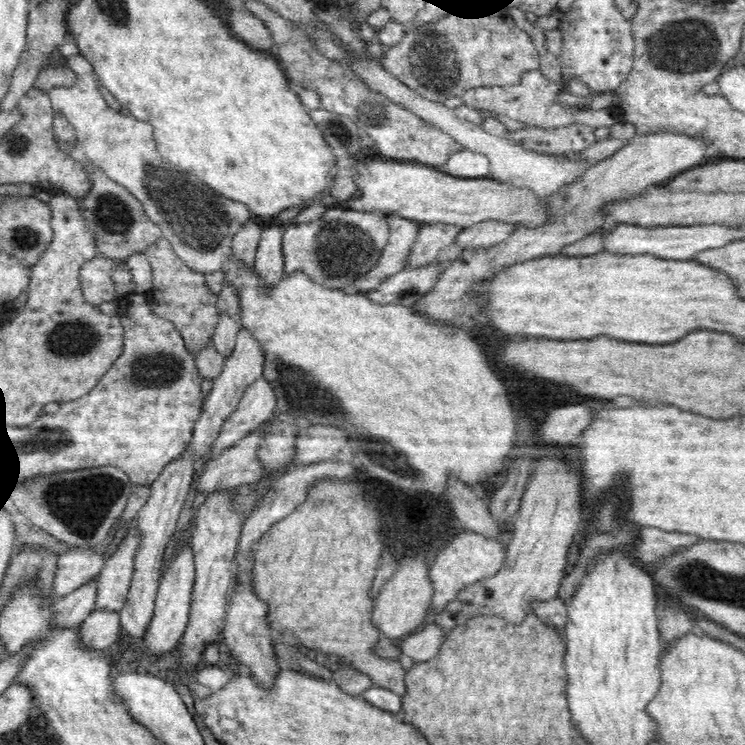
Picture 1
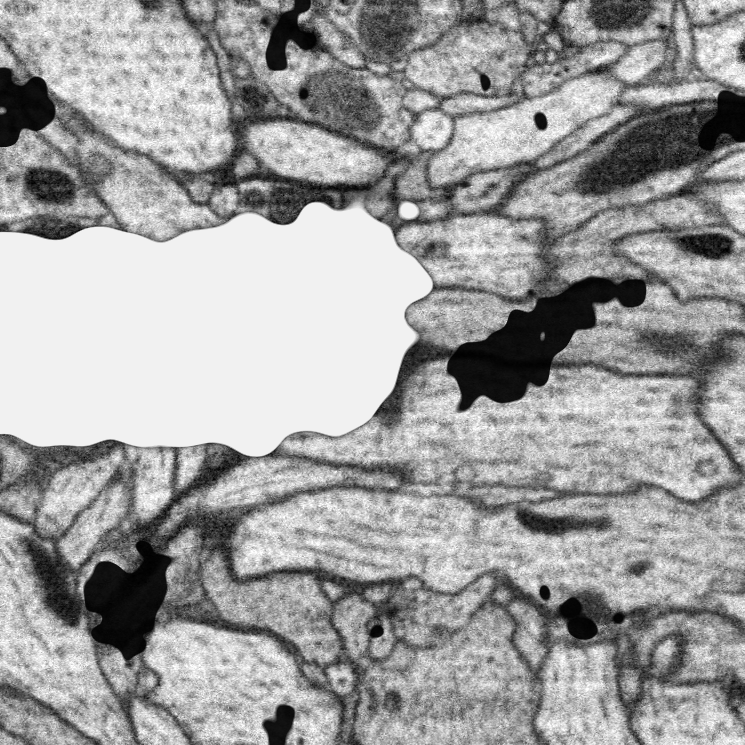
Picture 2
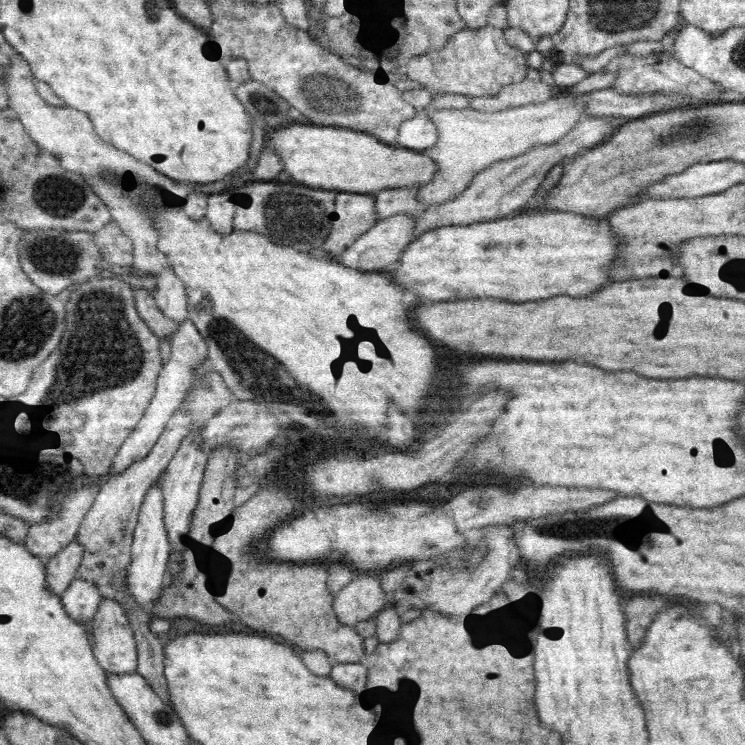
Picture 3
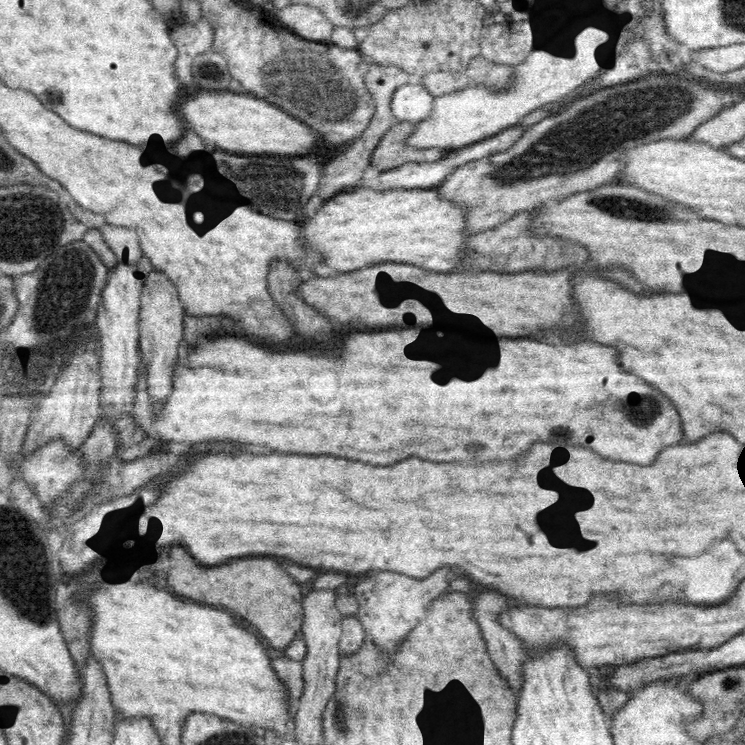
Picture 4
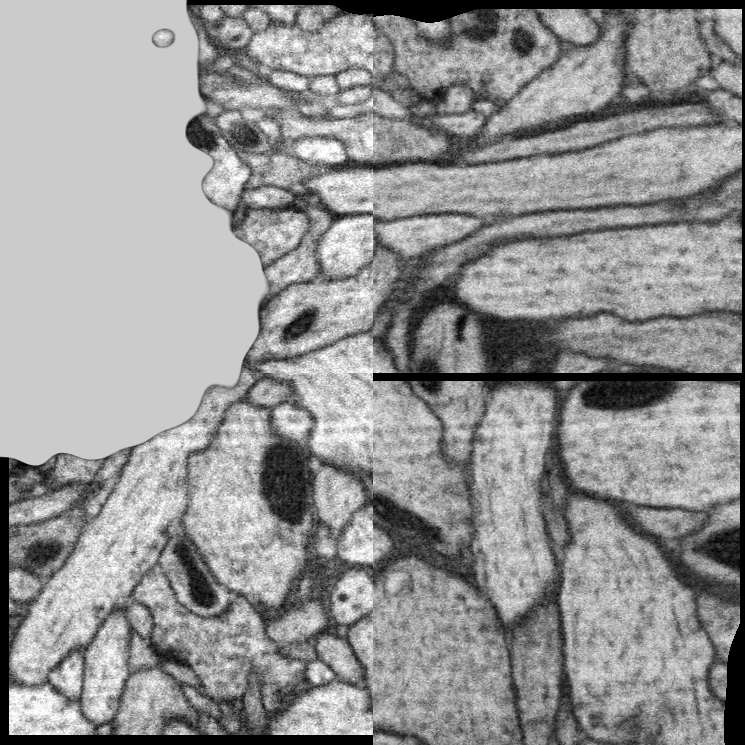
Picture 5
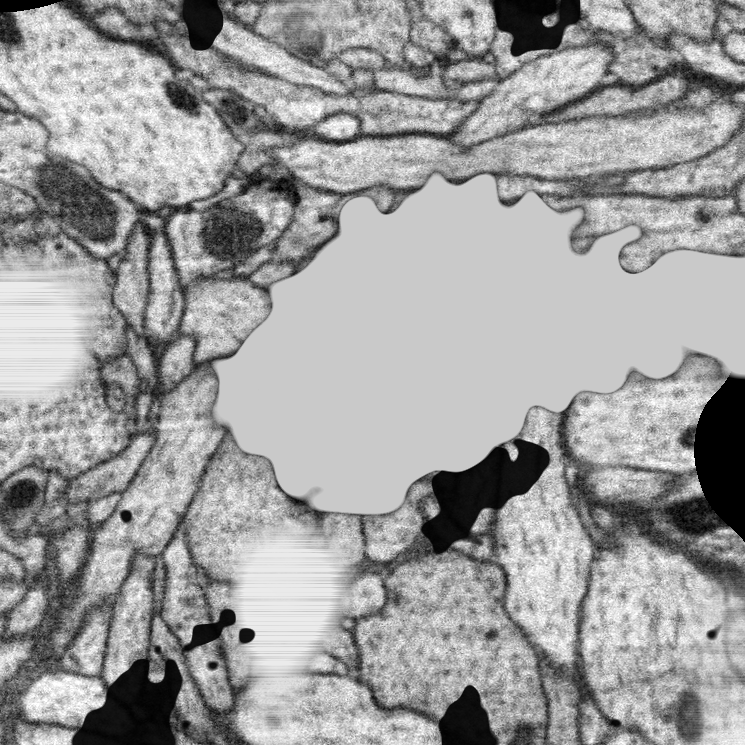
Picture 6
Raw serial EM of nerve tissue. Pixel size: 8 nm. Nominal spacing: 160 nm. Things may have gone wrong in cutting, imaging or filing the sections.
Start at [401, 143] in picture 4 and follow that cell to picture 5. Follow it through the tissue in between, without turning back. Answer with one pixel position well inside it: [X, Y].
[296, 268]

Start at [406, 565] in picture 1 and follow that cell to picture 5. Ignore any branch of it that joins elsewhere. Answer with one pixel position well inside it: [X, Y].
[338, 495]

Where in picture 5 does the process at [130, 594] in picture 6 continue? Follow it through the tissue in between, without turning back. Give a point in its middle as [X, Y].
[106, 664]

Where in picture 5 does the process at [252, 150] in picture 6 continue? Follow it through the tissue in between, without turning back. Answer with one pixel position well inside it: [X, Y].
[279, 169]

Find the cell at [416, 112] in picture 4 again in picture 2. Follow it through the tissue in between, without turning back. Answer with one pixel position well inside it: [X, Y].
[432, 130]

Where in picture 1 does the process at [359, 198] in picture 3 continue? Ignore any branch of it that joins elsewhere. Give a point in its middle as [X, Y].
[404, 233]

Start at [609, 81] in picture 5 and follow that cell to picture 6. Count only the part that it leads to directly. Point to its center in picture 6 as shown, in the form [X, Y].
[563, 77]

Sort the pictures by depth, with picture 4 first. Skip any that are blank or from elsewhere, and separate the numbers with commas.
4, 2, 3, 1, 6, 5

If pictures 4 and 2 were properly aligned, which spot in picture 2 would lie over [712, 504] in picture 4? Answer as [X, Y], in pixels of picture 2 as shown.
[742, 533]

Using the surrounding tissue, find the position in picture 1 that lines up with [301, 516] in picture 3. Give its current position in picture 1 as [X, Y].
[338, 539]

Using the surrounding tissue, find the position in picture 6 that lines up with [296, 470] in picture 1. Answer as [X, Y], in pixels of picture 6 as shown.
[213, 447]

